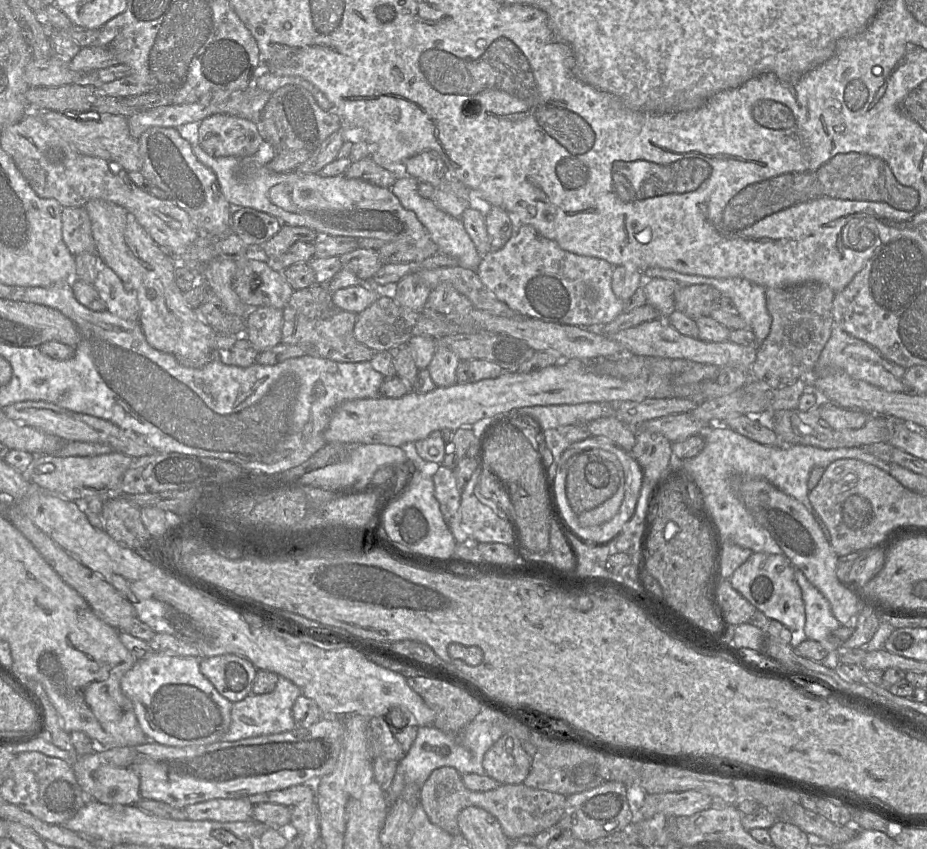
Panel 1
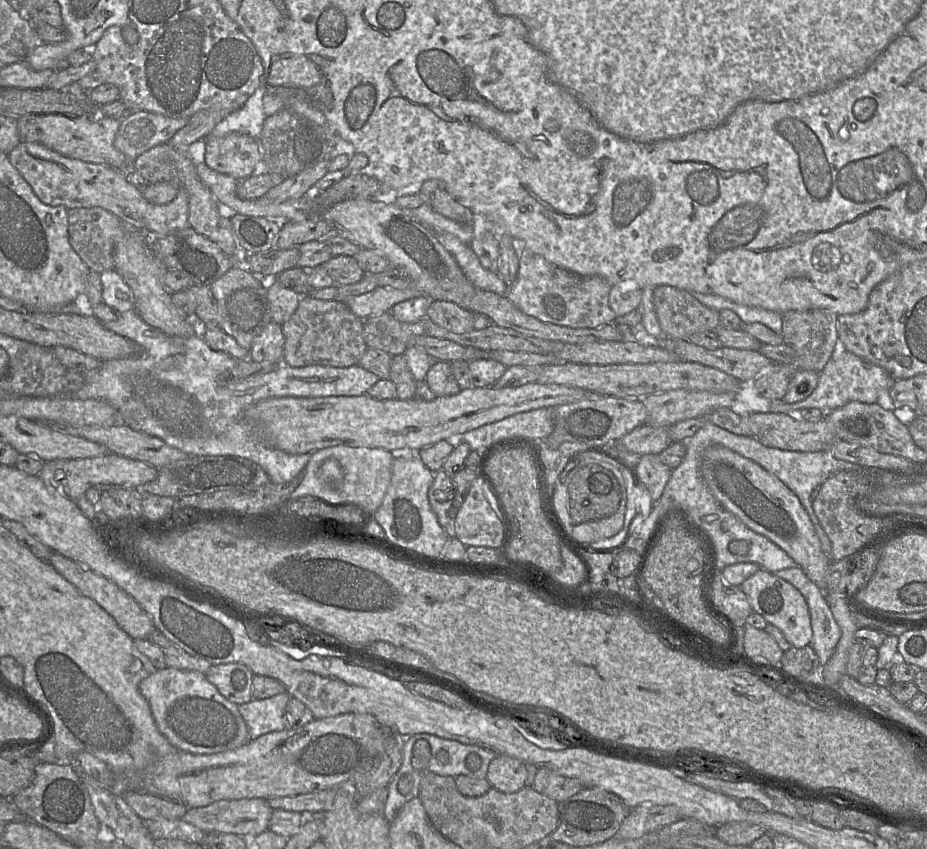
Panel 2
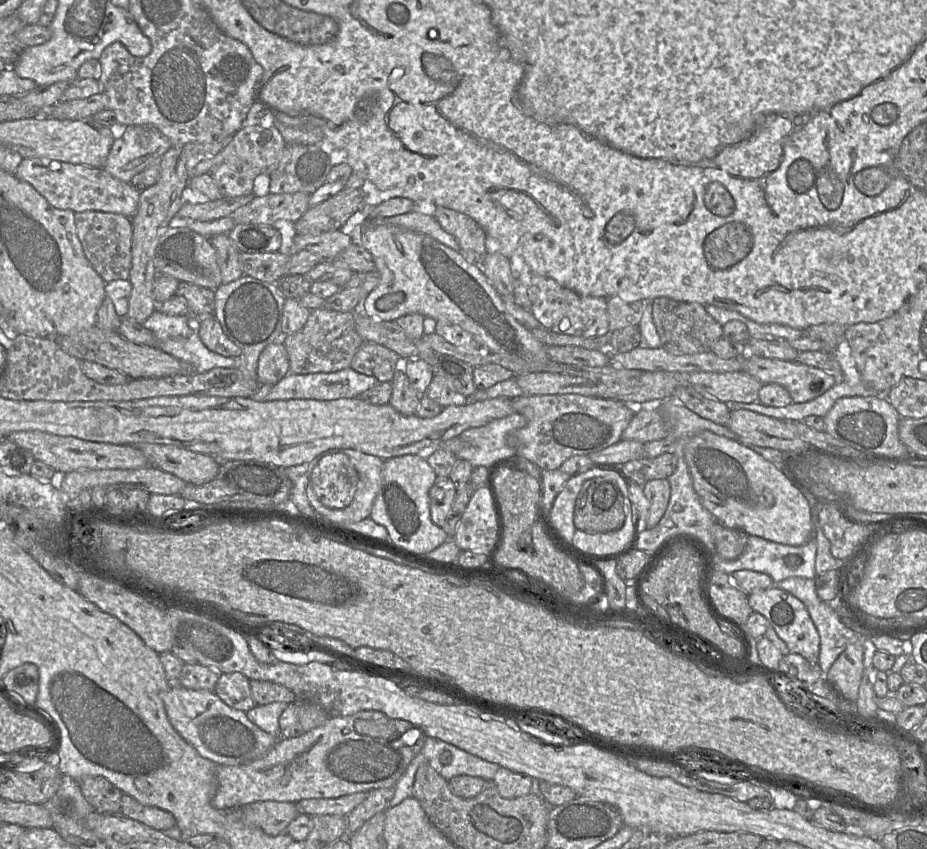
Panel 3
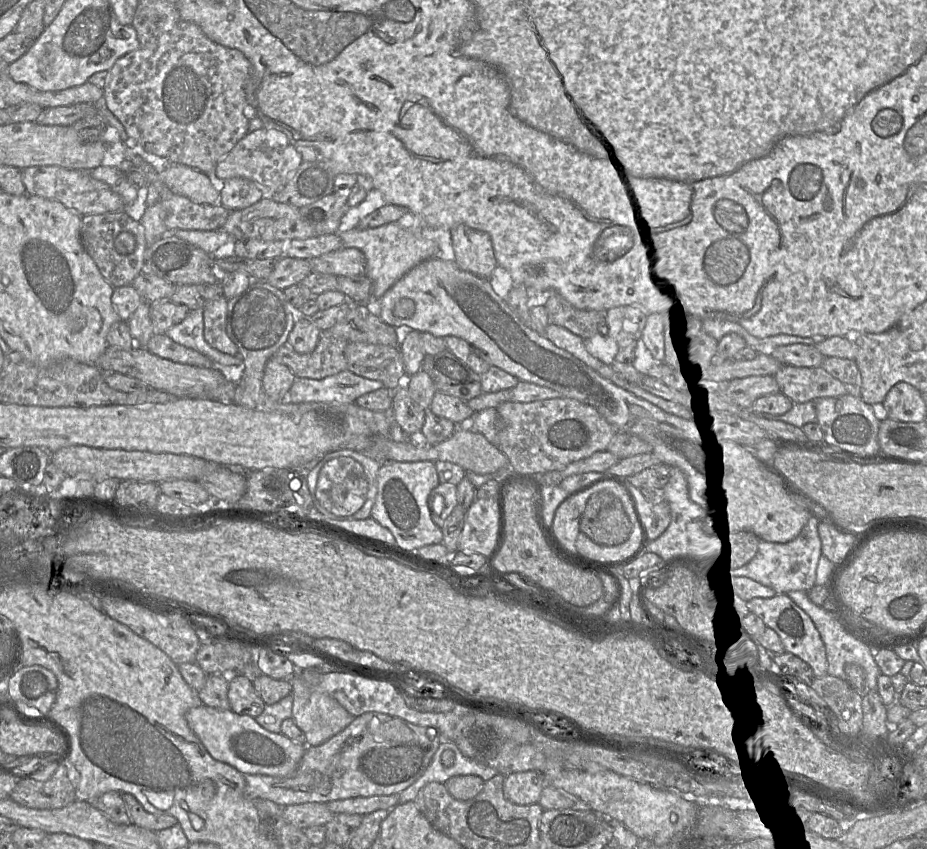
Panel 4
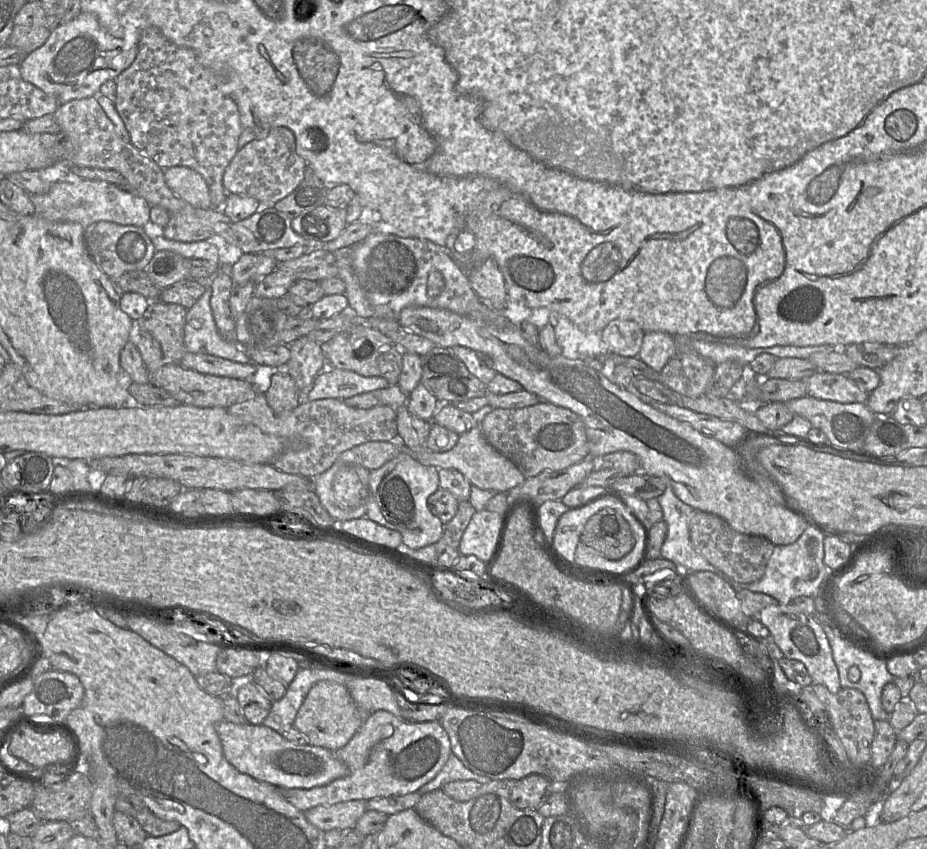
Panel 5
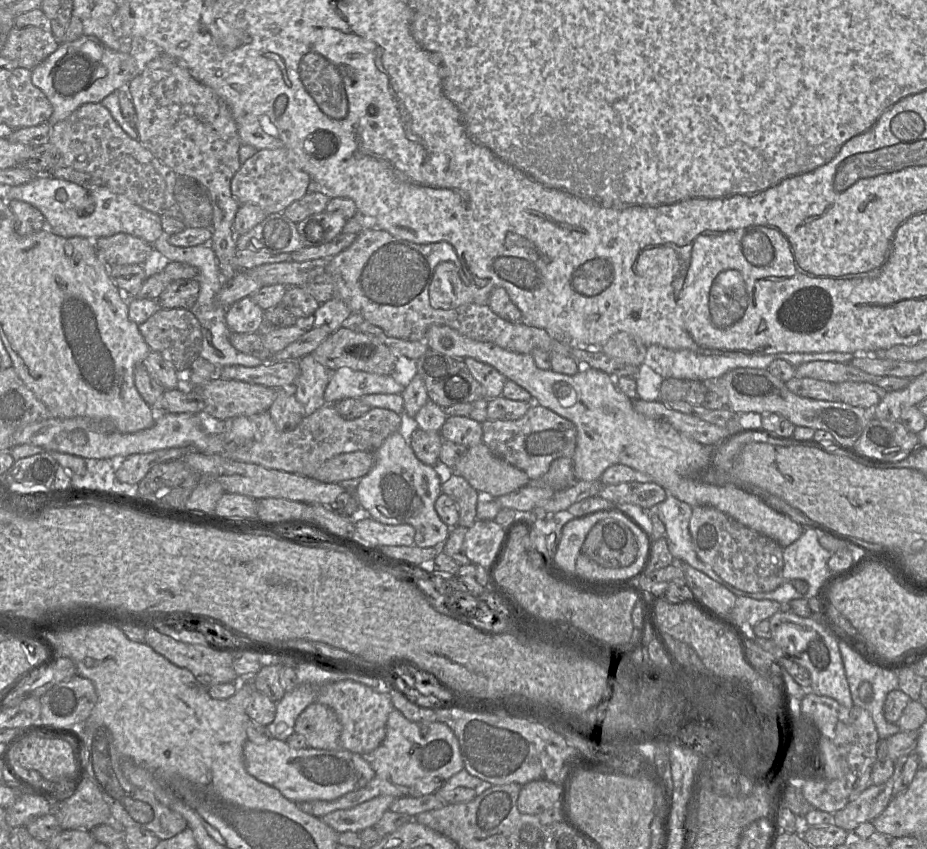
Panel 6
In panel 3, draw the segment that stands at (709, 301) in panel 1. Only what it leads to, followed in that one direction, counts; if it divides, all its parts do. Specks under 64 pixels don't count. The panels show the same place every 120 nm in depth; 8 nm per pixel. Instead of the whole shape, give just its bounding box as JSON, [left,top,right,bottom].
[652,297,723,354]

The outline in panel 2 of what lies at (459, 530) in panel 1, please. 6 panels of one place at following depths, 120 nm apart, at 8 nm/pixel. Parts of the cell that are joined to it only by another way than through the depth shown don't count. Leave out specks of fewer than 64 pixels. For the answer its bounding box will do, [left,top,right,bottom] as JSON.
[428,469,456,537]

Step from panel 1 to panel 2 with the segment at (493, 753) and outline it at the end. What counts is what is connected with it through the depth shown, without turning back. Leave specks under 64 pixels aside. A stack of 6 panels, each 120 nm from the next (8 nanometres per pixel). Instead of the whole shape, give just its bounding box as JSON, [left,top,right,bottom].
[486,755,526,794]

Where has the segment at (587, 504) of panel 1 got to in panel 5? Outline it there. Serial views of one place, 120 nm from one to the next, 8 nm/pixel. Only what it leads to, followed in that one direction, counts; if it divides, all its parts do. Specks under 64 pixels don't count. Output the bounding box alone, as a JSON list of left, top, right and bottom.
[580,508,635,561]

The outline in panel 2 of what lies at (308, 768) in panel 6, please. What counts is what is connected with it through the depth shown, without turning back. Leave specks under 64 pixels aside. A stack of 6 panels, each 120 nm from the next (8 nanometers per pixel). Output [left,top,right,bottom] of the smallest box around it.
[139,667,254,755]

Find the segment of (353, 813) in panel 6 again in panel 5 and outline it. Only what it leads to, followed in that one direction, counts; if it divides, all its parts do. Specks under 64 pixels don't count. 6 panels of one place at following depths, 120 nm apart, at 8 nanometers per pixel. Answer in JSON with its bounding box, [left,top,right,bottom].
[304,800,368,830]

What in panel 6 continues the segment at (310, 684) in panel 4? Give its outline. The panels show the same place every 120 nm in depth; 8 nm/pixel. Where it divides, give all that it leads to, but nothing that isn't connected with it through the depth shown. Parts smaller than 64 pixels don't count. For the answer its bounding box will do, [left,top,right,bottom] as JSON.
[294,702,342,750]

